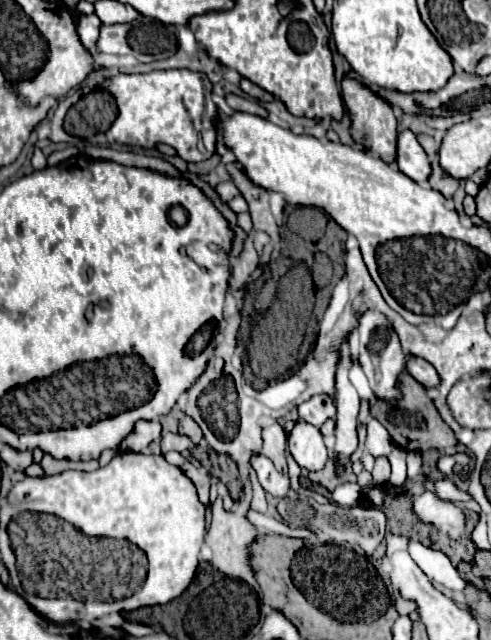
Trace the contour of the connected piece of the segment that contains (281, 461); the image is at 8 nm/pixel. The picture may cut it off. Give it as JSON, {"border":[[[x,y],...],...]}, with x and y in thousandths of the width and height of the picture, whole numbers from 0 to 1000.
{"border":[[[558,661],[550,667],[538,667],[534,673],[534,683],[538,683],[538,702],[534,708],[554,717],[558,730],[574,739],[587,739],[587,723],[582,723],[582,702],[587,702],[587,683],[578,677],[578,670]]]}

